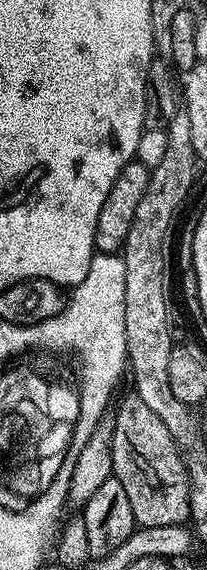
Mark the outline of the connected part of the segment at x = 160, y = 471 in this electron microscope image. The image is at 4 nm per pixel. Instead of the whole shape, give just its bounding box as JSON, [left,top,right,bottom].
[111,395,190,527]

